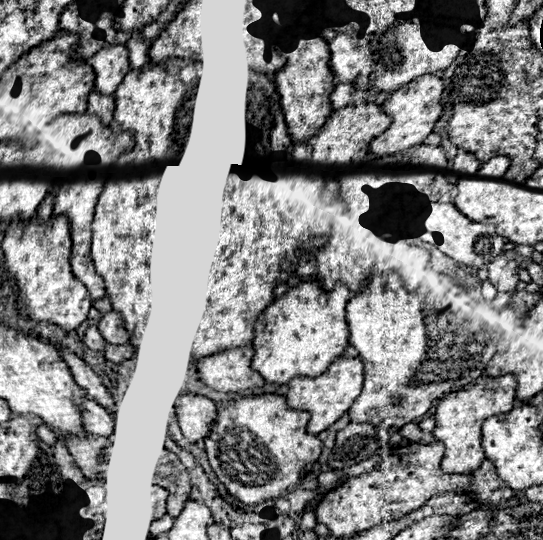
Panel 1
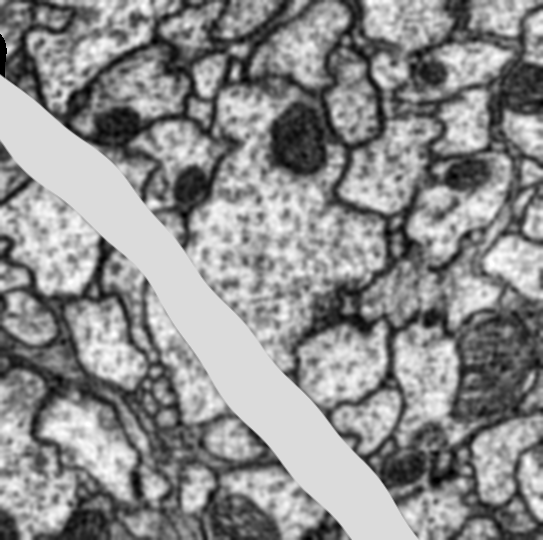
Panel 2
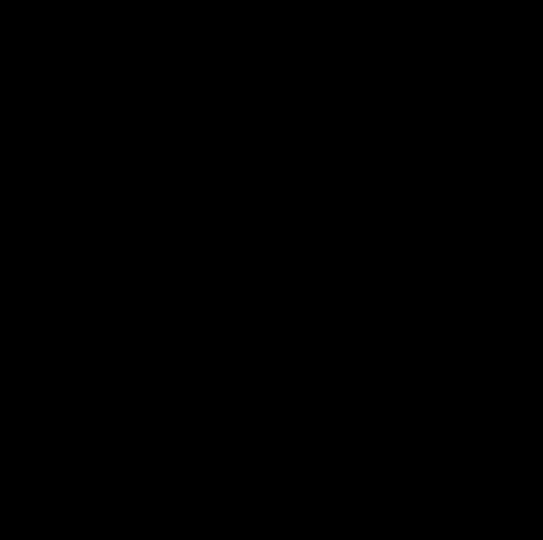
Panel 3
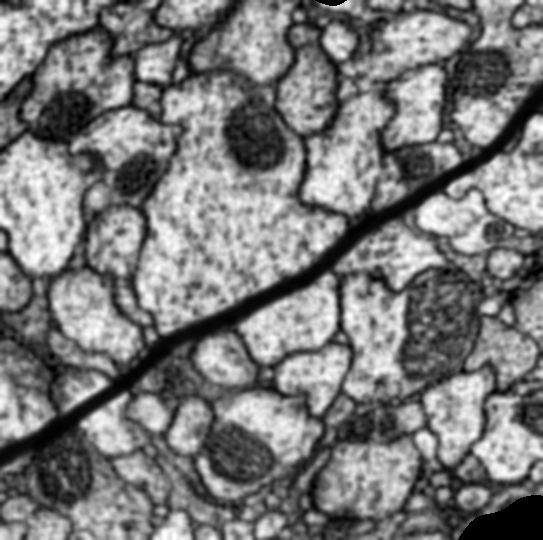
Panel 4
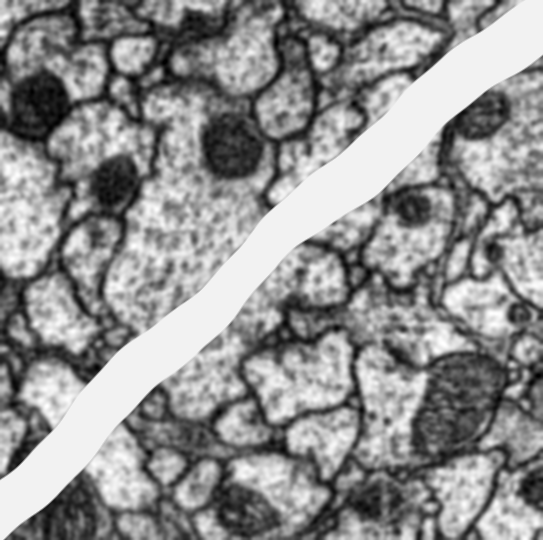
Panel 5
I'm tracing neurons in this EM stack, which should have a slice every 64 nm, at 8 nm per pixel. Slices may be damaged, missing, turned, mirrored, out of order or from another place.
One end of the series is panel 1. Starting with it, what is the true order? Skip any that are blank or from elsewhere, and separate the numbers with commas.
1, 2, 4, 5

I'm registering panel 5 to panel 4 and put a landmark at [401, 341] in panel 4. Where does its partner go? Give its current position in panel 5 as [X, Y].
[415, 413]

